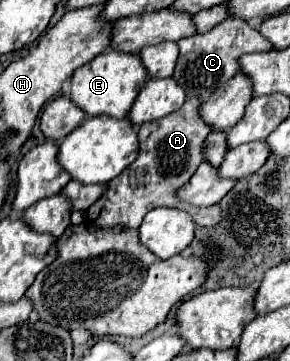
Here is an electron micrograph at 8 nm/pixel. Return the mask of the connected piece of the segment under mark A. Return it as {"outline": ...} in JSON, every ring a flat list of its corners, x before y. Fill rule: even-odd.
{"outline":[[190,98,184,102,184,106,180,110,176,110,174,114,160,118,160,120,152,120,152,122,144,122,138,130,138,138,140,138,140,152,138,152,138,160,134,164,130,164,130,168,126,168,126,172,122,172,122,176,116,176,114,180,110,180,106,194,100,198,100,202,96,202,90,210,88,210,88,218,90,222,98,224,98,226,126,226,126,228,138,228,142,224,142,218,146,216,146,212,150,212,152,208,158,206,170,206,170,208,178,208,178,210,186,210,192,214,194,224,198,226,216,226,222,220,222,212,218,206,208,206,208,208,200,208,188,202,178,200,176,192,190,182,192,174,196,172,196,168,200,166,200,162,204,162,204,140,206,136,212,132,212,128,200,118,200,98]]}

